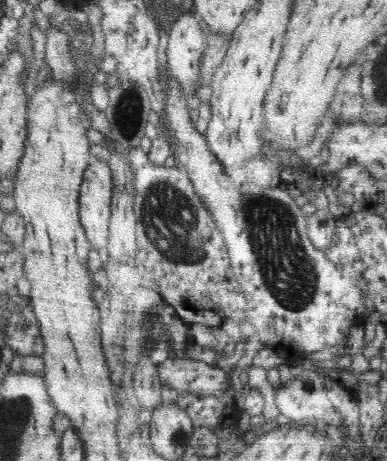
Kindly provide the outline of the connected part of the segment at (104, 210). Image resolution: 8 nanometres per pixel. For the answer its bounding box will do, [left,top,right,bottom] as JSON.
[79,161,113,253]

